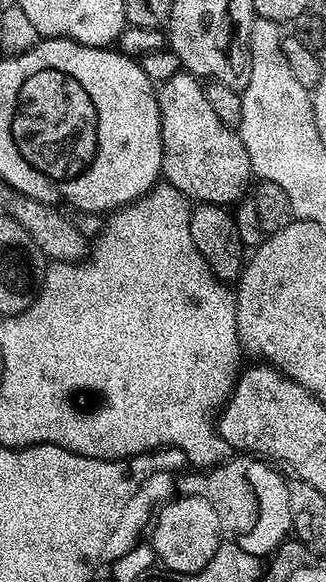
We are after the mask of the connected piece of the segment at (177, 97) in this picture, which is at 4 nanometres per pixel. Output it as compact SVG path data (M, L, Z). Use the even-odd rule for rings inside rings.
M185 71L157 86L162 140L162 172L165 184L176 187L194 203L229 206L247 192L252 159L241 136L229 129L208 104L203 82ZM246 184L247 188L246 188Z

